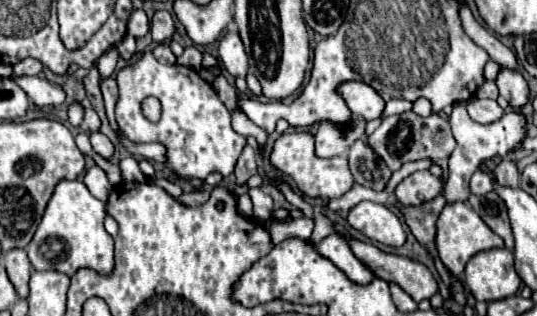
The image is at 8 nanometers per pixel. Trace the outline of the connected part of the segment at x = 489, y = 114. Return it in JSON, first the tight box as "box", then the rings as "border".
{"box":[467,97,505,123],"border":[[[471,97],[467,101],[467,113],[473,121],[477,123],[493,123],[495,119],[501,119],[501,115],[505,113],[497,101],[493,99],[479,99],[479,97]]]}

